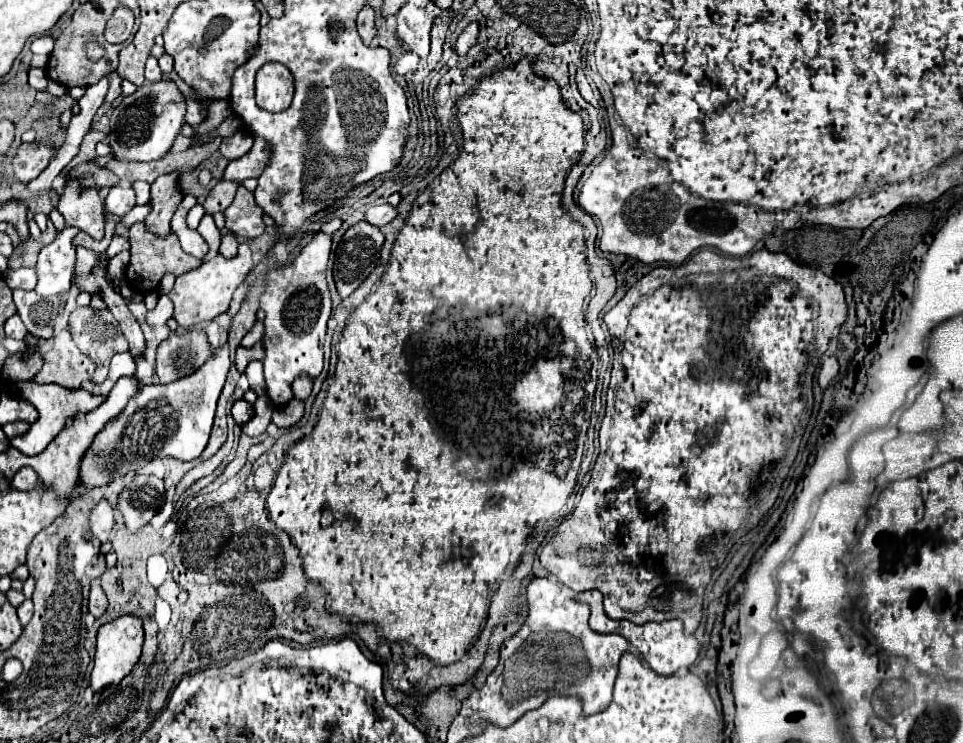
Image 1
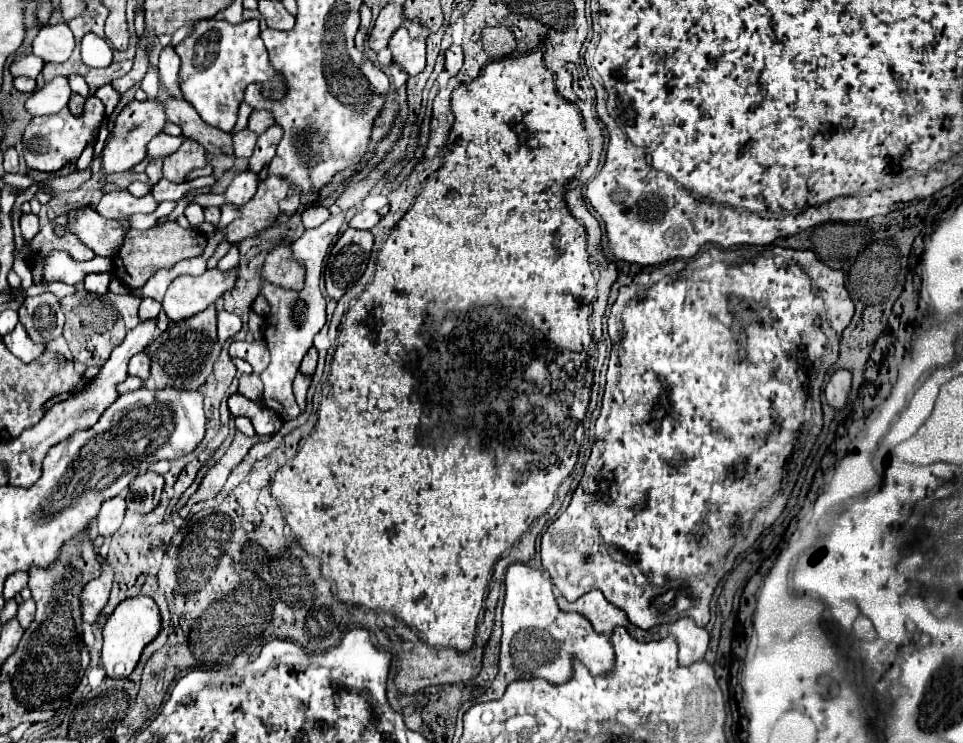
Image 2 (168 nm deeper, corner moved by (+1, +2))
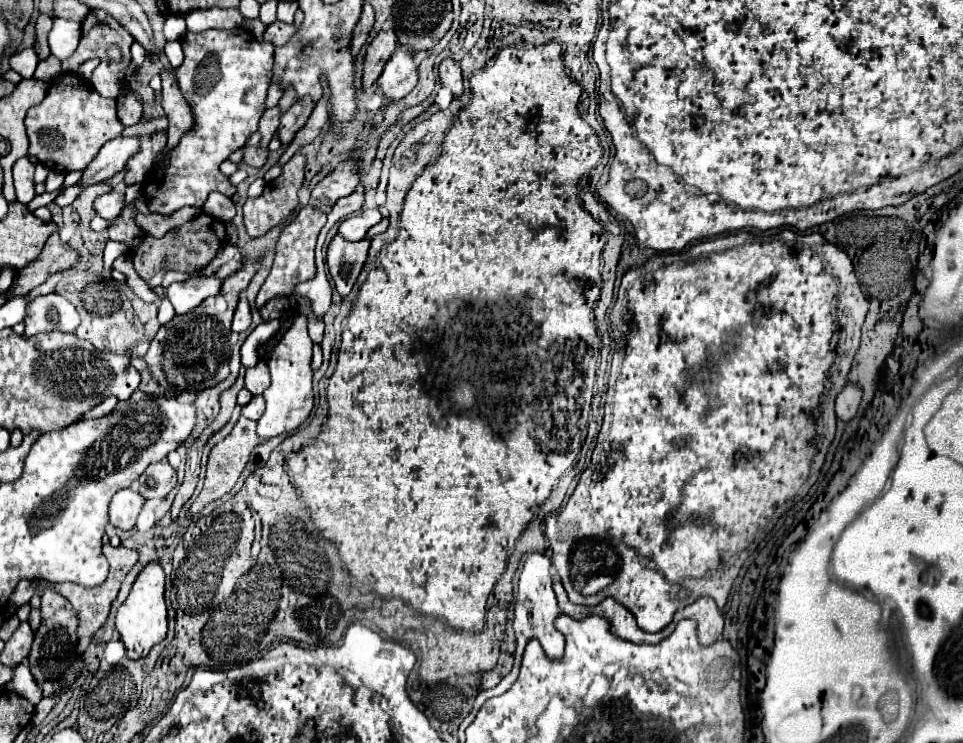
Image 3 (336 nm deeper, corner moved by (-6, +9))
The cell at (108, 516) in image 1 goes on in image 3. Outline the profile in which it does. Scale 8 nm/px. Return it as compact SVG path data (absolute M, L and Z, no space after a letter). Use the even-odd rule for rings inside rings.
M122 489L118 491L108 507L108 515L110 515L110 523L118 529L132 529L136 523L136 517L140 513L144 505L144 499L140 497L140 493L132 491L132 489Z

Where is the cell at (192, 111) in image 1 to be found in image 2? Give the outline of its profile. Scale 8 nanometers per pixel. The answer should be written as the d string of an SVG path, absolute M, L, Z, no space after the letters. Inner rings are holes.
M167 46L161 50L161 56L159 56L159 78L161 82L165 84L165 88L177 98L177 100L183 100L181 96L181 90L177 86L177 76L179 76L179 56L177 52Z

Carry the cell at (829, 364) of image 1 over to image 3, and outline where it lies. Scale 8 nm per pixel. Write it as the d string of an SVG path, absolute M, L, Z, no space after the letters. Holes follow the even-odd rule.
M846 383L844 389L836 395L836 417L842 421L850 421L860 407L862 389L858 383Z

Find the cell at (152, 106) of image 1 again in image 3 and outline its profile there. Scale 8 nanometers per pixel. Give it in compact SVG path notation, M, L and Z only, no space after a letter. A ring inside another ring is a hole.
M118 135L118 137L110 139L100 149L96 159L84 169L80 185L88 187L88 185L94 185L100 181L108 181L112 175L124 171L128 159L132 155L136 155L138 149L140 149L140 135L132 135L132 137Z

